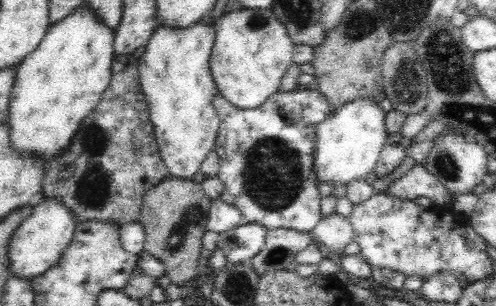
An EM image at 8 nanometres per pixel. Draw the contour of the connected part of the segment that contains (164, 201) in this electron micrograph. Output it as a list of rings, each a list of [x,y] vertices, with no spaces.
[[[172,175],[161,179],[143,197],[140,223],[146,230],[144,250],[164,262],[166,276],[174,285],[200,273],[202,265],[196,266],[195,261],[201,258],[201,237],[207,231],[207,213],[210,206],[211,199],[204,193],[200,182]]]

